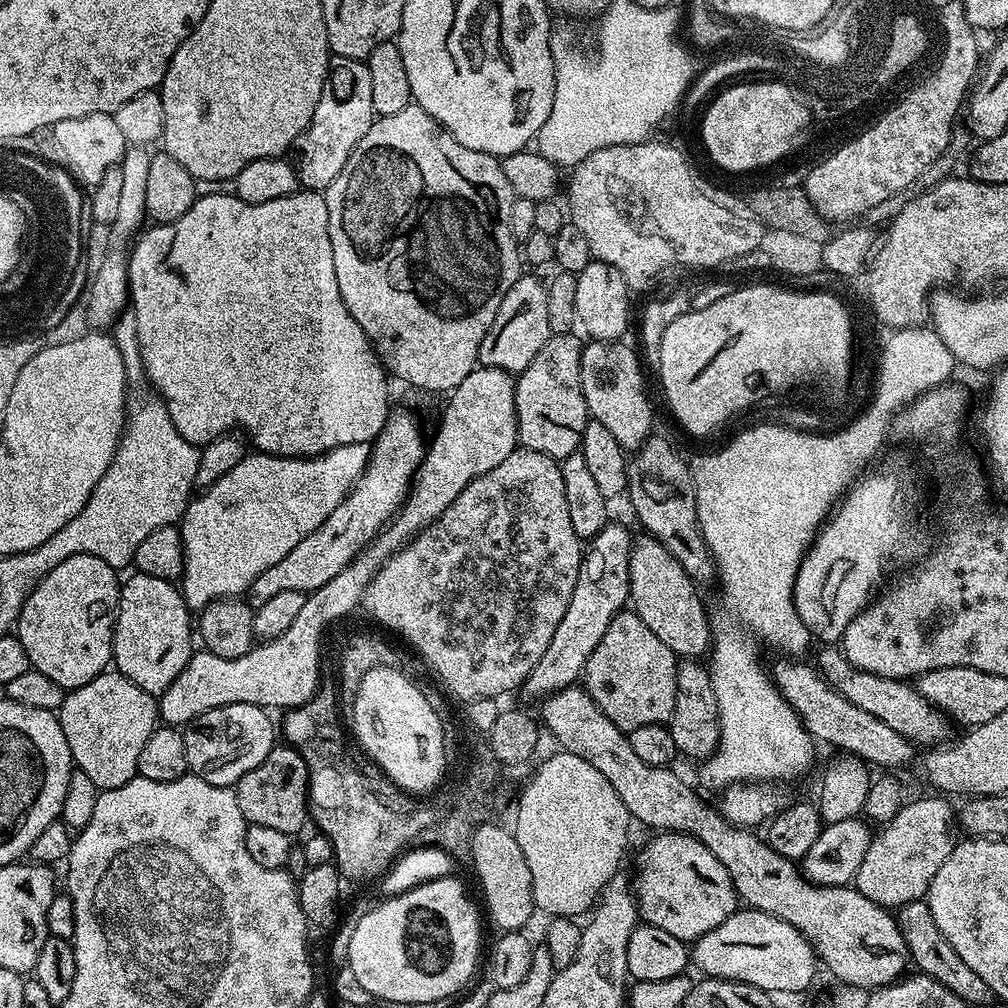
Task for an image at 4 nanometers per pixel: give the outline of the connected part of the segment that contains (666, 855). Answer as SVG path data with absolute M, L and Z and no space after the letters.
M661 831L653 836L644 848L640 877L634 880L639 919L674 934L674 938L694 942L738 911L736 888L726 866L702 842L685 832Z

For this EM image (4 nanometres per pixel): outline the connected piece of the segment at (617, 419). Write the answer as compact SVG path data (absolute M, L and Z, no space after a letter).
M592 340L584 344L582 350L582 394L586 398L586 406L591 419L602 422L606 430L610 430L618 442L625 450L635 450L641 448L653 435L652 429L652 404L648 401L648 396L644 393L644 372L640 369L642 365L641 357L632 348L627 348L624 342L613 342L610 340Z

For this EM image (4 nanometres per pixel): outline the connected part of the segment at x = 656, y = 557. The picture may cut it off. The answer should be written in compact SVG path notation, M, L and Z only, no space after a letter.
M640 534L632 541L630 550L630 597L631 611L636 613L652 633L680 658L700 658L712 646L713 625L704 613L704 604L696 593L698 584L686 570L654 537Z

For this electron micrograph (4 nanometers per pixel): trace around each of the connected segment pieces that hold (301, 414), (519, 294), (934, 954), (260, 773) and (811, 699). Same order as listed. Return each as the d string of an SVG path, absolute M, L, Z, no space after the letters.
M298 190L286 198L274 198L274 202L261 204L242 202L235 194L202 196L193 202L186 214L182 214L182 218L169 224L145 227L135 237L132 246L132 252L127 253L128 290L130 313L136 319L136 344L140 347L140 360L144 363L144 372L148 375L149 382L153 384L151 387L166 402L170 418L186 442L203 446L209 444L214 436L239 430L241 433L249 432L256 439L255 451L307 458L322 456L338 446L375 441L390 415L388 384L380 380L386 376L386 369L380 363L375 348L369 345L362 326L354 322L350 310L346 310L346 302L342 302L342 294L338 290L338 274L334 274L334 250L330 246L324 192Z
M522 274L506 290L506 298L502 298L502 306L498 306L498 318L490 322L490 330L486 330L486 338L482 338L479 363L486 368L500 368L503 372L519 374L530 366L534 354L546 346L546 342L553 336L550 330L548 311L546 311L545 281L535 280L528 274Z
M915 900L902 905L895 913L895 917L896 924L902 930L902 938L908 947L911 963L917 964L920 967L917 969L923 975L942 982L942 986L946 986L946 990L958 994L958 998L970 1002L973 1006L993 1003L994 997L990 986L986 986L986 982L982 982L982 978L978 978L978 974L974 974L974 970L970 970L970 966L966 966L966 962L962 962L962 958L958 958L954 946L950 946L950 942L946 942L946 934L942 934L942 930L938 930L938 922L934 922L934 914L930 914L924 900Z
M277 746L272 753L261 762L254 766L242 777L234 786L238 806L242 810L245 821L248 824L258 826L270 826L274 830L282 830L289 834L296 834L296 831L309 819L309 788L308 788L308 768L304 764L300 753L291 746Z
M796 658L776 659L780 660L770 664L772 681L776 683L776 689L782 694L782 698L790 702L790 706L812 735L813 741L825 740L826 743L840 748L836 750L859 756L869 765L877 764L880 770L908 764L915 758L917 749L911 740L898 734L898 730L886 726L882 718L874 718L874 714L866 714L866 710L854 706L842 693L833 690L813 665L811 668L808 664L799 664L801 661Z

